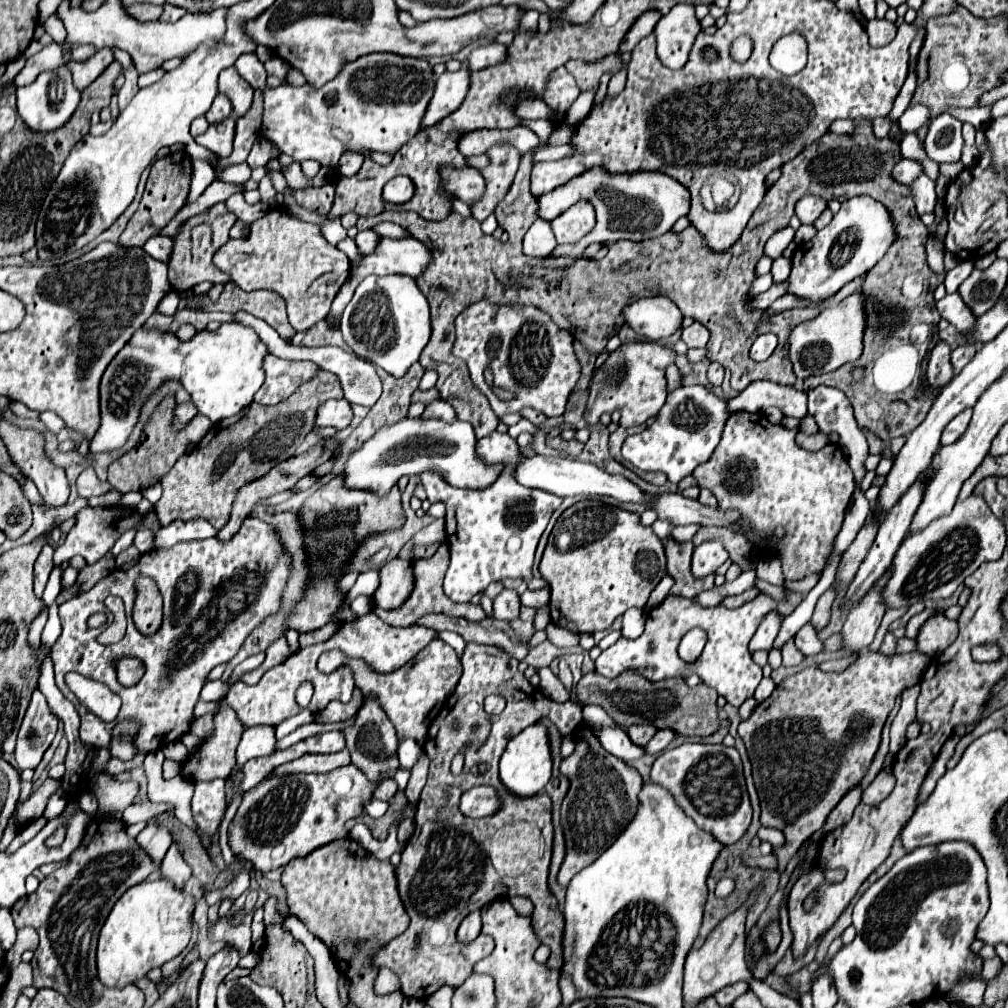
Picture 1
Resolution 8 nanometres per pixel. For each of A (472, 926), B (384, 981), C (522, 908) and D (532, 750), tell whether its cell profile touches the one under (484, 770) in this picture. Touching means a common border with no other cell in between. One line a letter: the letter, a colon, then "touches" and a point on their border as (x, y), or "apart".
A: touches (460, 923)
B: touches (394, 974)
C: touches (527, 897)
D: touches (499, 762)

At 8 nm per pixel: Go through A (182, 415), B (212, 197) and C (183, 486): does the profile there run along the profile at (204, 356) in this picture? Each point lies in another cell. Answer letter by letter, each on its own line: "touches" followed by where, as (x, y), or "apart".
A: touches (195, 406)
B: apart
C: touches (234, 415)

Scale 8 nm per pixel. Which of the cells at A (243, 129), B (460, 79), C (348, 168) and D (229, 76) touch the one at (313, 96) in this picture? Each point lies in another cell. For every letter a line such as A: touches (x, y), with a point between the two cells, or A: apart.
A: touches (263, 108)
B: touches (429, 102)
C: touches (348, 152)
D: touches (242, 77)

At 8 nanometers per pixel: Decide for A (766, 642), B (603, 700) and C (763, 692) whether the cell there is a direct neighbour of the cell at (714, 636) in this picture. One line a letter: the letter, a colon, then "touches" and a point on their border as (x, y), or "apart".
A: touches (759, 624)
B: touches (641, 673)
C: touches (757, 686)

